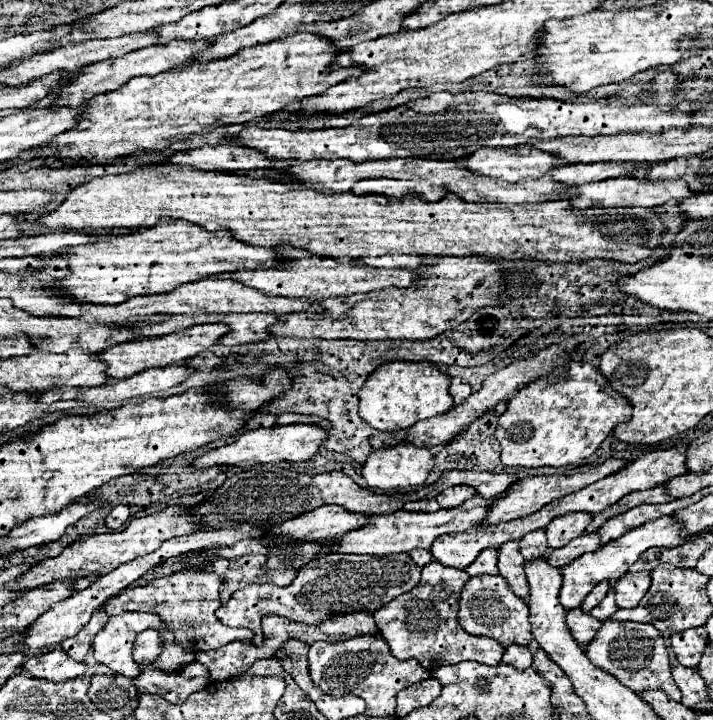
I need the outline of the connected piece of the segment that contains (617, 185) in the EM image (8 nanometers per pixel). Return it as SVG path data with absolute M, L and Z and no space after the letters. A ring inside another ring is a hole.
M616 176L616 178L608 178L602 182L594 182L594 184L586 184L584 192L576 198L572 198L572 206L576 208L590 208L590 204L602 204L606 208L610 206L662 206L666 202L678 202L682 198L692 196L694 192L688 188L688 184L684 180L668 180L668 182L640 182L632 176Z

